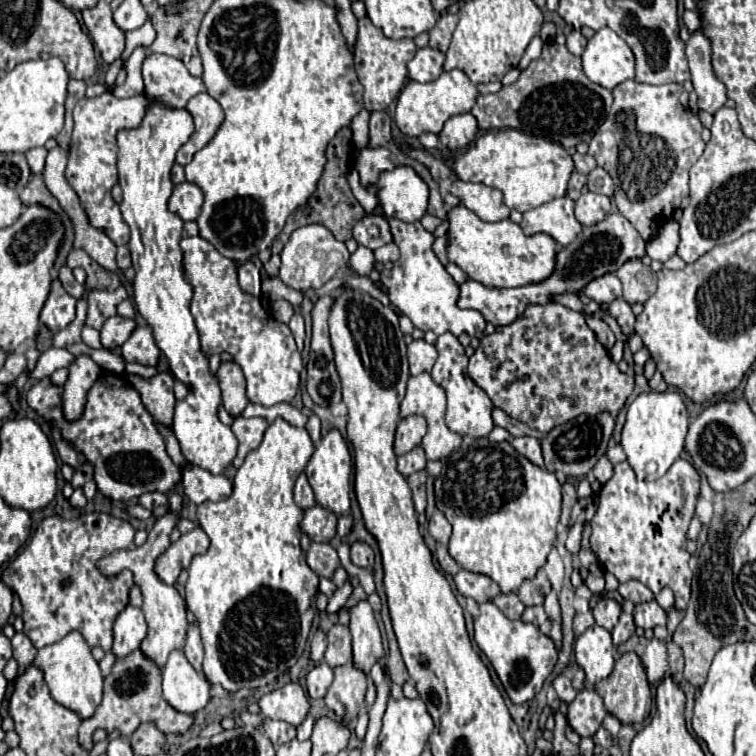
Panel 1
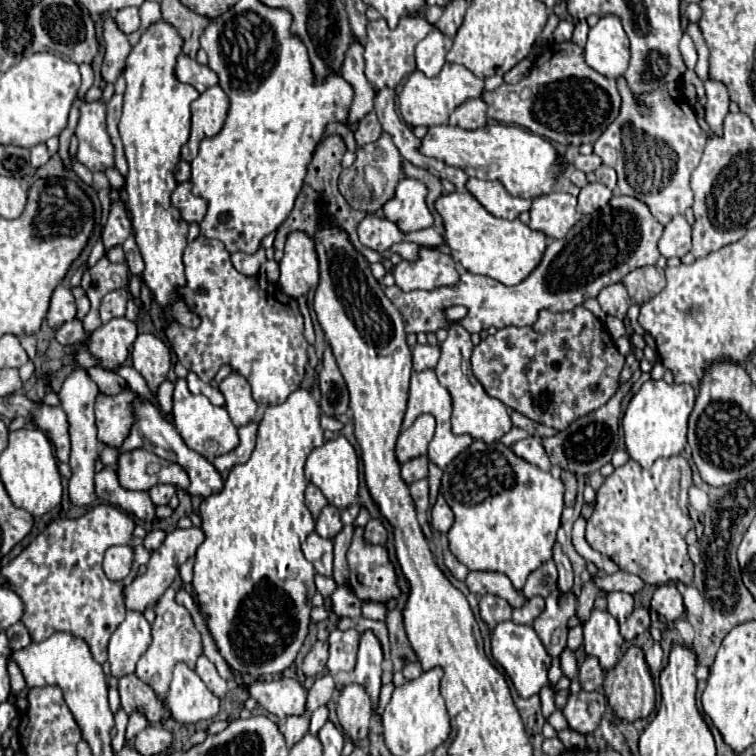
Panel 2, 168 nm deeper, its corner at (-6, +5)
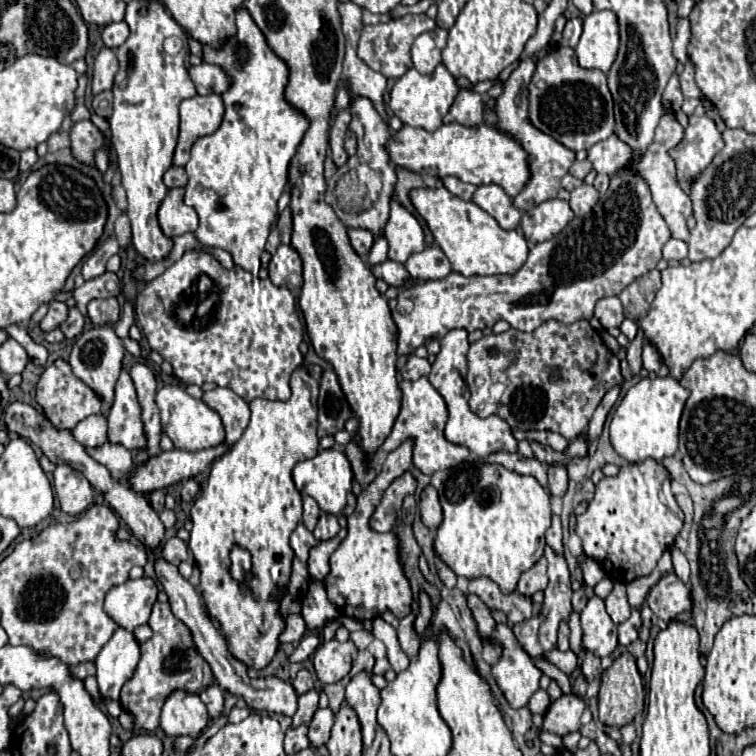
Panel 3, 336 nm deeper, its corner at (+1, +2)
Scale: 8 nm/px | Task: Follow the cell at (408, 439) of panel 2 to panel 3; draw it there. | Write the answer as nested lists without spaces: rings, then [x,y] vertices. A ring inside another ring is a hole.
[[[408,438],[404,440],[396,450],[392,450],[382,466],[382,472],[376,476],[376,480],[362,490],[358,496],[358,506],[356,510],[348,516],[348,534],[342,540],[342,544],[336,548],[336,552],[330,556],[330,574],[324,578],[324,586],[328,592],[328,598],[332,604],[338,606],[340,614],[344,616],[378,616],[390,610],[394,616],[402,618],[410,612],[412,604],[412,592],[410,584],[398,564],[398,540],[394,532],[388,534],[378,534],[372,532],[368,526],[368,520],[374,512],[374,508],[380,502],[382,490],[388,488],[388,484],[404,474],[406,470],[412,468],[412,450],[414,450],[414,440]]]

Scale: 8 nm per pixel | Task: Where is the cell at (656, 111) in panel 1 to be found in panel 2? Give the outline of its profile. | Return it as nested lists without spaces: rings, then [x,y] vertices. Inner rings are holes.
[[[619,77],[617,85],[619,85],[621,99],[623,99],[621,113],[607,127],[607,131],[595,141],[595,145],[593,145],[595,147],[595,155],[601,157],[603,165],[611,165],[617,171],[619,191],[623,195],[631,195],[631,197],[637,197],[643,203],[647,203],[647,207],[651,209],[655,219],[659,223],[667,225],[675,215],[679,215],[679,213],[683,215],[693,205],[693,191],[689,187],[689,177],[691,177],[691,171],[699,165],[699,159],[703,155],[703,145],[707,141],[707,133],[697,125],[693,109],[683,101],[681,91],[679,91],[679,83],[677,83],[677,89],[675,89],[673,83],[665,83],[657,91],[643,95],[643,99],[651,105],[651,115],[647,115],[647,117],[637,113],[635,97],[629,91],[625,79]]]

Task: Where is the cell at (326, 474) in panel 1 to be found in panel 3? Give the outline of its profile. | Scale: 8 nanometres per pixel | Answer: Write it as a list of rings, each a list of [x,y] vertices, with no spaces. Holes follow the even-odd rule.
[[[338,448],[320,450],[314,458],[298,462],[292,470],[292,476],[294,476],[294,484],[296,484],[298,492],[312,496],[318,502],[322,512],[338,516],[344,510],[346,496],[352,489],[352,466],[342,450],[338,450]]]

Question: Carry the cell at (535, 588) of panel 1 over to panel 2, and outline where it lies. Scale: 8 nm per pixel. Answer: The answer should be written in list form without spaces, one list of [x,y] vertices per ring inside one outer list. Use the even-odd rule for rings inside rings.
[[[547,561],[527,577],[527,583],[523,587],[523,595],[527,599],[531,599],[535,595],[549,597],[549,593],[555,589],[557,589],[557,567],[553,561]]]

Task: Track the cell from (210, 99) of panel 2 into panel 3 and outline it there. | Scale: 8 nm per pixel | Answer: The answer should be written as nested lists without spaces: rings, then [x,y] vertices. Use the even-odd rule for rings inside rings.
[[[220,94],[194,96],[180,104],[180,138],[174,152],[174,164],[184,166],[190,158],[192,144],[218,130],[224,116]]]

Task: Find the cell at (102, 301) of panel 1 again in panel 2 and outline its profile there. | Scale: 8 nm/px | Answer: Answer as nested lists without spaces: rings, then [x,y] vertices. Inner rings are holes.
[[[117,289],[117,291],[107,293],[101,299],[101,321],[107,323],[107,321],[111,321],[115,317],[123,317],[127,299],[129,299],[129,293],[125,289]]]

